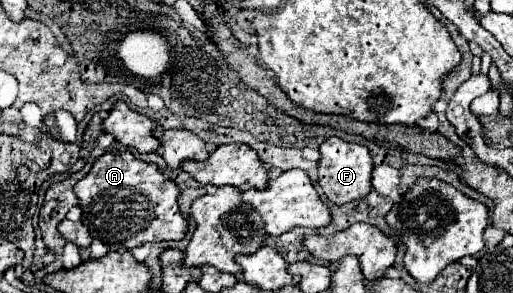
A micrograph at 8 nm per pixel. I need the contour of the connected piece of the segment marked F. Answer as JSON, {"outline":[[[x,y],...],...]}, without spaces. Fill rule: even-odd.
{"outline":[[[328,138],[322,146],[320,146],[320,168],[318,168],[318,184],[324,190],[324,194],[328,196],[330,202],[334,204],[346,204],[346,202],[354,202],[354,200],[362,200],[370,190],[370,178],[372,178],[372,156],[368,152],[366,146],[362,144],[350,144],[344,142],[342,138]]]}

